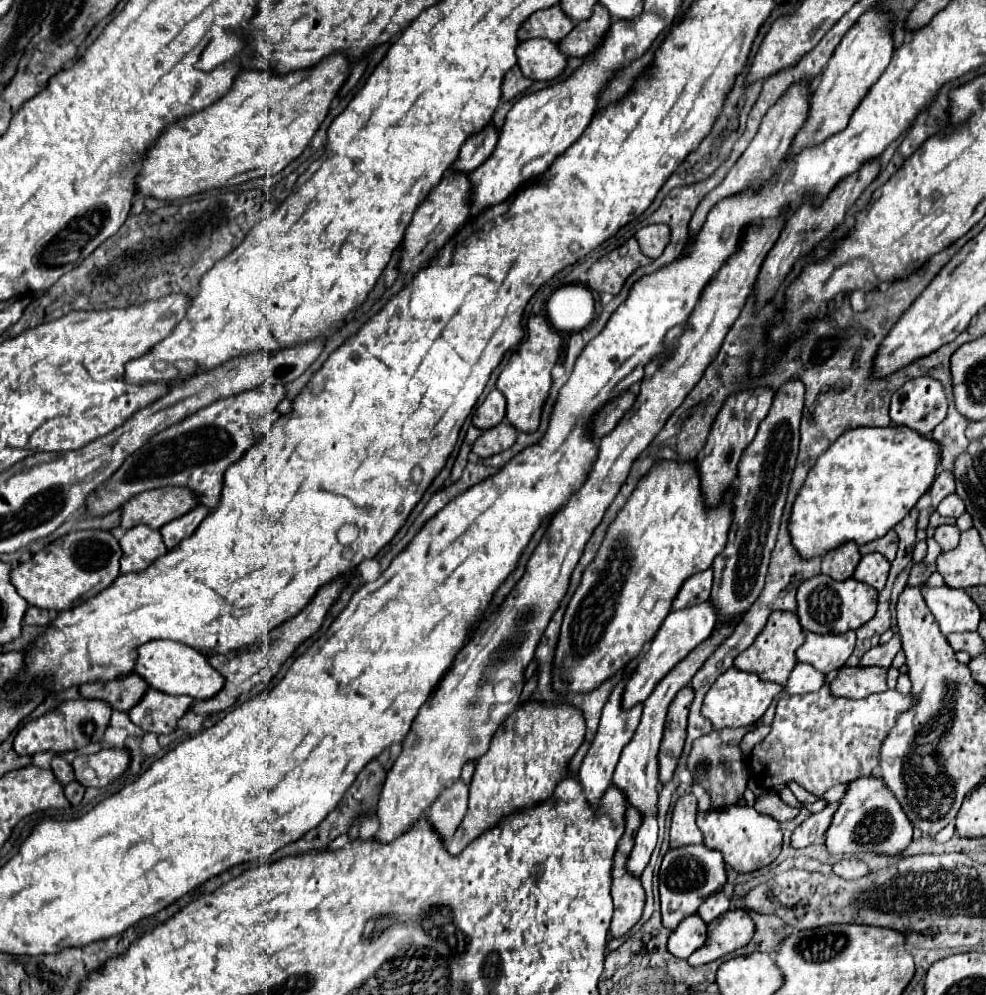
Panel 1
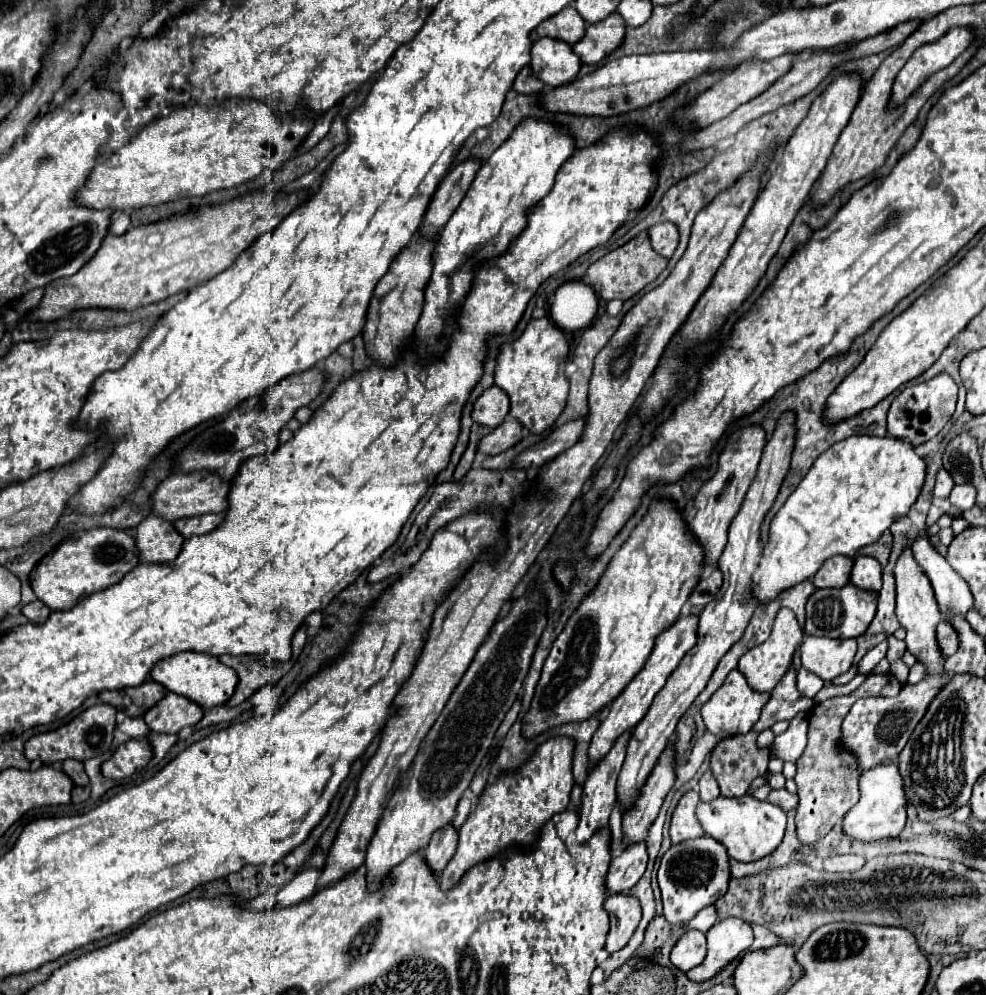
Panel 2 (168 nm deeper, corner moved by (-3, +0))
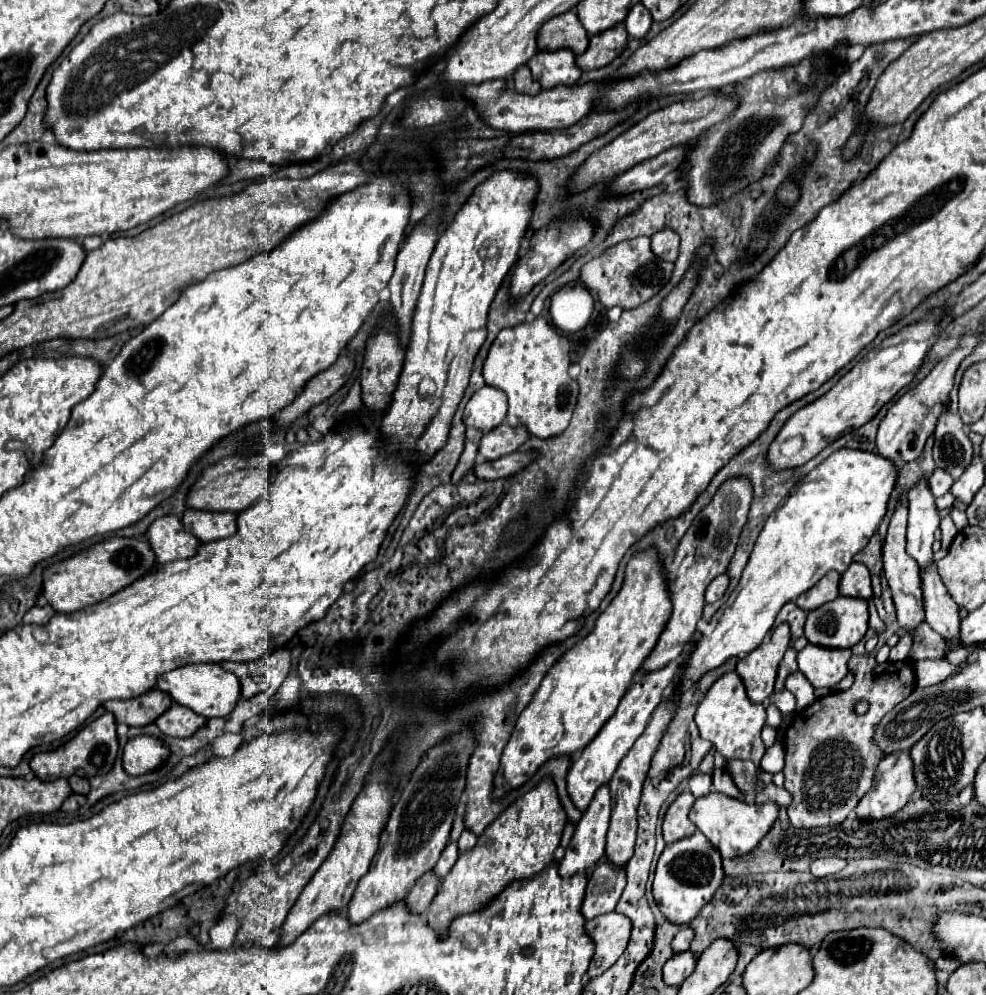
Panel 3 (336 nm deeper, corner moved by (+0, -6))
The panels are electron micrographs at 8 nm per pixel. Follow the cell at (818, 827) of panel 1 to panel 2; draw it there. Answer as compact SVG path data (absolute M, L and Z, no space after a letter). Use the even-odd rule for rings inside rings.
M892 672L886 674L870 674L852 694L836 696L826 702L816 704L808 712L808 744L798 758L798 772L794 776L798 786L798 808L796 808L796 830L802 842L818 842L828 834L838 820L846 816L846 812L858 802L858 760L852 752L844 750L842 740L842 720L850 712L852 704L866 696L898 696L902 684L896 680Z

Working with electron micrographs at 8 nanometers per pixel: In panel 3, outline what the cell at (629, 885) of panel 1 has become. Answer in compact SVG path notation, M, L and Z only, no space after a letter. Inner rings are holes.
M607 912L605 916L597 916L597 920L587 920L585 930L595 940L597 948L587 972L589 978L593 978L603 974L625 952L631 924L627 916L621 916L619 912Z

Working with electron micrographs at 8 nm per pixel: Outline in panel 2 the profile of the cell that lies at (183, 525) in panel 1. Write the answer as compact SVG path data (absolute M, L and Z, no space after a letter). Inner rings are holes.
M224 512L218 514L202 514L202 516L192 516L192 518L180 518L178 522L174 522L174 528L184 536L198 536L198 534L208 534L214 528L218 528L224 520Z

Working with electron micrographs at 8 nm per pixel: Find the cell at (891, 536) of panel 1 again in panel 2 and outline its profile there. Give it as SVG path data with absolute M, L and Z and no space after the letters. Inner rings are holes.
M886 530L886 532L876 540L876 544L864 546L864 548L860 550L860 554L872 556L872 558L876 558L876 560L880 562L880 566L886 566L888 556L890 556L890 546L892 546L890 542L892 542L892 534L890 534L890 530Z

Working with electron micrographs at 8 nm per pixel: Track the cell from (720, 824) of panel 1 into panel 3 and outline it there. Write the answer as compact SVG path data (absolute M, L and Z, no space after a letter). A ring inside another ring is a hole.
M711 792L703 798L697 798L689 812L689 820L707 836L707 840L719 850L723 858L737 858L757 848L761 836L769 834L769 828L773 828L777 816L779 810L775 804L747 804L721 792Z

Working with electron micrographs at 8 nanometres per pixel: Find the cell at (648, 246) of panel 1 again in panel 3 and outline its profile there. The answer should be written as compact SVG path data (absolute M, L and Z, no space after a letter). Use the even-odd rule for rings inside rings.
M669 228L659 230L651 236L651 250L663 260L675 262L679 254L679 236Z

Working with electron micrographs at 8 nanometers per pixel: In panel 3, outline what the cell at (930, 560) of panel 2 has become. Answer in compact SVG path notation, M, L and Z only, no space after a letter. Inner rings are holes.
M919 482L909 492L909 526L907 526L907 552L925 570L933 564L933 534L939 528L939 514L935 496L927 482Z

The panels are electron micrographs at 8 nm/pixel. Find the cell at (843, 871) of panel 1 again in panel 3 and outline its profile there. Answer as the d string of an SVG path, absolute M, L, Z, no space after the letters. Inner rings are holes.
M821 858L821 860L815 860L811 864L811 874L817 876L817 878L823 878L823 876L831 876L835 872L841 872L845 868L847 860L845 858Z

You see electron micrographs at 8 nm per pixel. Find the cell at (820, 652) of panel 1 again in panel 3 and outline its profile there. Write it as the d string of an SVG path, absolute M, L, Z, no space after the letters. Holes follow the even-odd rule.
M807 644L797 656L799 656L799 670L815 688L833 688L849 672L847 662L851 658L851 650Z

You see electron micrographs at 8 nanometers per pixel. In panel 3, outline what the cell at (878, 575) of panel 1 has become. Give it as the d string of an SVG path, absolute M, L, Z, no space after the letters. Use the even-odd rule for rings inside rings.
M853 562L845 570L845 574L841 576L839 594L841 596L857 596L857 598L865 598L865 600L869 600L873 596L871 574L869 574L869 570L867 570L865 564Z

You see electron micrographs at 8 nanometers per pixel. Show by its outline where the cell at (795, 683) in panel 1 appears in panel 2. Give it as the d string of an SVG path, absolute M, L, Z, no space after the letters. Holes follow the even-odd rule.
M800 668L798 670L798 690L808 696L808 698L814 698L818 694L818 690L824 686L824 682L820 678L816 678L812 672Z

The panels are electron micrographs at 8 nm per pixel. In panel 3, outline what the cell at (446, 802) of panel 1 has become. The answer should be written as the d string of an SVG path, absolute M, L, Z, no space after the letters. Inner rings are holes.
M429 870L425 872L425 876L421 876L421 880L417 880L417 884L409 890L409 896L405 900L413 912L423 914L429 908L437 890L439 890L439 876L435 874L435 870Z

